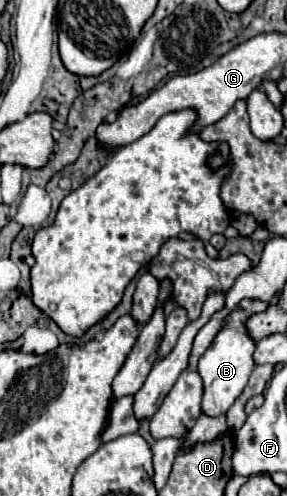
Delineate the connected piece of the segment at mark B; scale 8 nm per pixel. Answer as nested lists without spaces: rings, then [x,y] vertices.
[[[245,298],[239,302],[237,310],[233,310],[225,322],[223,322],[223,328],[217,332],[213,344],[205,350],[205,354],[199,358],[199,374],[203,378],[203,384],[205,384],[205,394],[203,394],[203,414],[207,416],[219,416],[219,414],[225,414],[229,410],[229,406],[241,396],[247,380],[249,380],[249,374],[253,372],[255,368],[255,362],[253,362],[253,352],[255,352],[255,340],[251,338],[251,334],[247,332],[247,320],[253,316],[253,314],[261,314],[269,308],[269,302],[263,302],[263,300],[253,300],[253,298]]]

